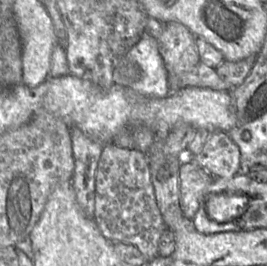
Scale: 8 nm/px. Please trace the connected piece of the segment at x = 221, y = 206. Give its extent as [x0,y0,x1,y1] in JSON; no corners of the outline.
[205,192,248,223]

